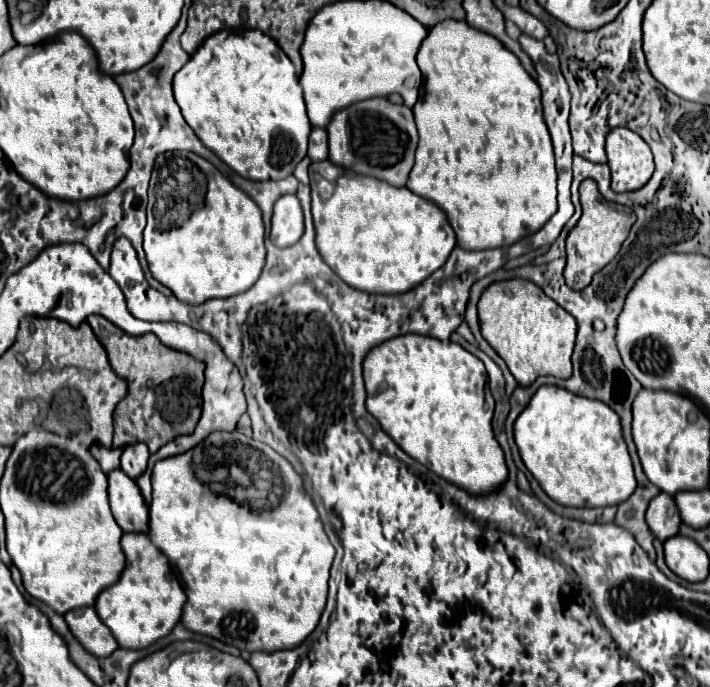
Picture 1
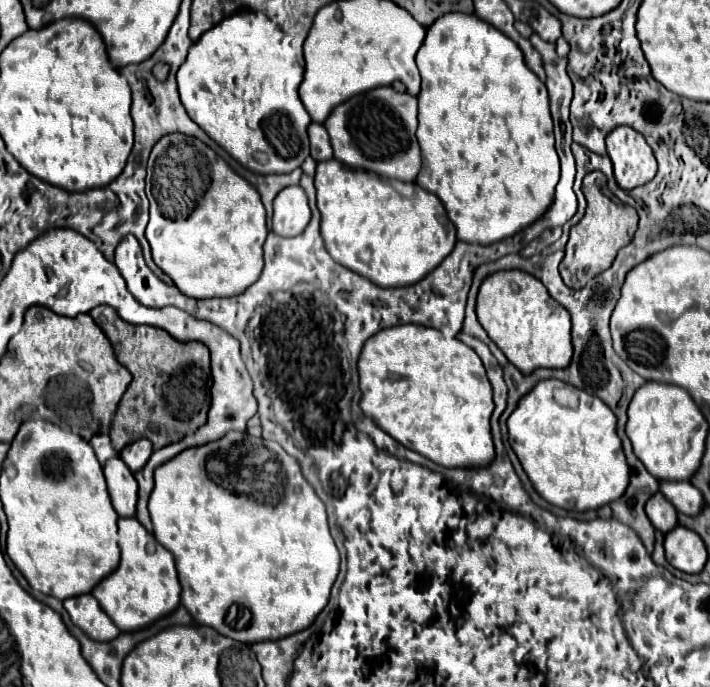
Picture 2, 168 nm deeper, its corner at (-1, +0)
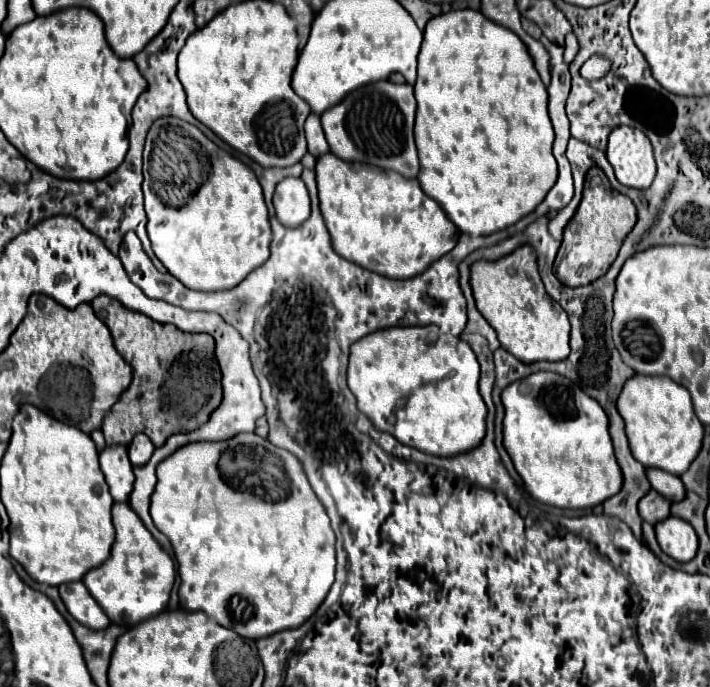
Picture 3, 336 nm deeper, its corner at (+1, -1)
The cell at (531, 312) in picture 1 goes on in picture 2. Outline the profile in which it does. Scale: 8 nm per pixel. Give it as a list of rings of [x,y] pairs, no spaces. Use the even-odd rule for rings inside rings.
[[[501,270],[483,280],[477,296],[477,318],[507,360],[523,374],[531,374],[535,368],[565,368],[571,362],[569,312],[549,296],[541,280],[523,270]]]

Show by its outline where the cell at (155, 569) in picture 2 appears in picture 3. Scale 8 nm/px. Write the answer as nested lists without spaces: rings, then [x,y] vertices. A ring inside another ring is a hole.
[[[129,503],[113,505],[113,527],[115,543],[109,559],[105,561],[105,565],[87,573],[83,577],[83,583],[93,595],[93,599],[101,605],[111,623],[133,627],[165,611],[175,583],[175,565],[169,553],[153,539],[153,535],[139,521],[137,513],[129,509]]]

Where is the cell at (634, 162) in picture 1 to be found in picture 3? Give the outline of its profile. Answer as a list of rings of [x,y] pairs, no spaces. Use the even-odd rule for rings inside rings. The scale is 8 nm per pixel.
[[[615,127],[609,135],[609,145],[607,145],[607,159],[615,169],[615,177],[621,185],[625,187],[635,187],[635,189],[645,189],[653,183],[655,179],[655,159],[653,159],[653,147],[651,141],[645,137],[643,131],[635,127]]]

